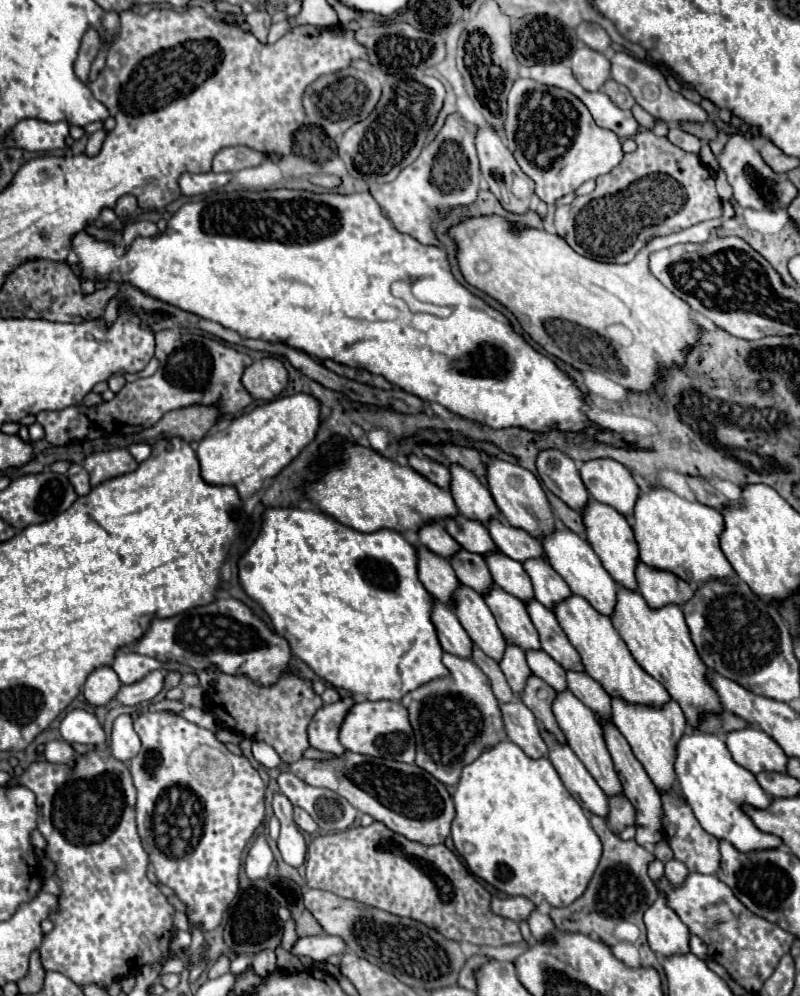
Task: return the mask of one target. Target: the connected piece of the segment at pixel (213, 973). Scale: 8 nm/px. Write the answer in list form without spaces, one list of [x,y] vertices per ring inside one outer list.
[[[220,957],[220,959],[210,967],[210,971],[208,971],[208,979],[216,979],[216,977],[228,973],[228,965],[230,965],[230,961],[228,961],[226,957]]]

